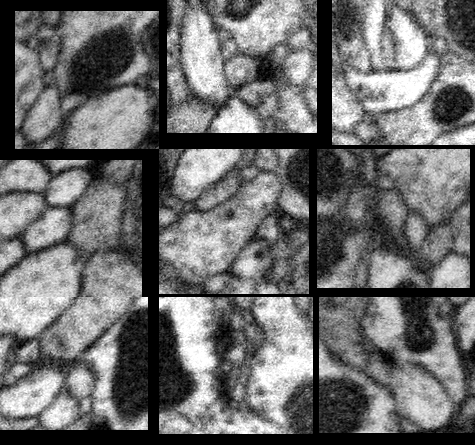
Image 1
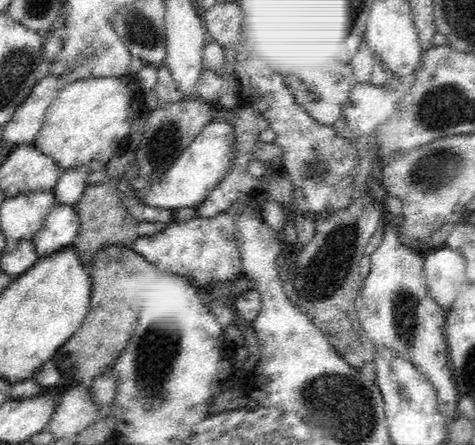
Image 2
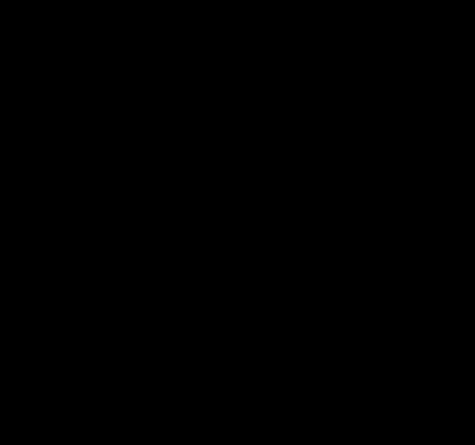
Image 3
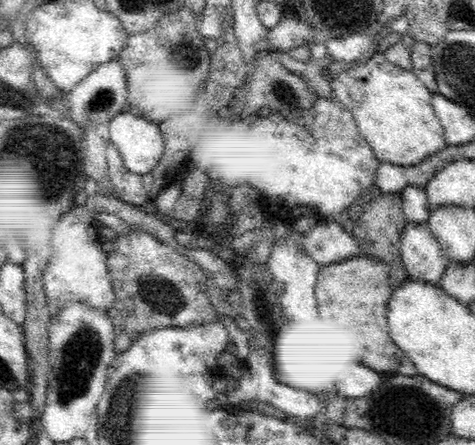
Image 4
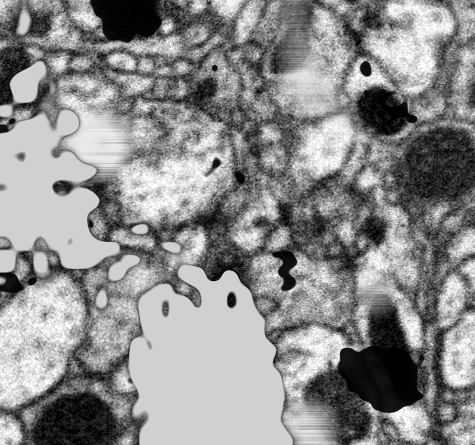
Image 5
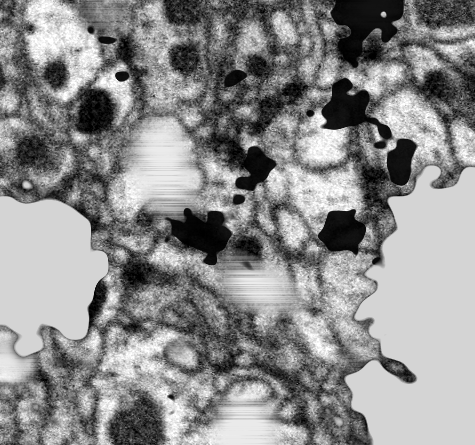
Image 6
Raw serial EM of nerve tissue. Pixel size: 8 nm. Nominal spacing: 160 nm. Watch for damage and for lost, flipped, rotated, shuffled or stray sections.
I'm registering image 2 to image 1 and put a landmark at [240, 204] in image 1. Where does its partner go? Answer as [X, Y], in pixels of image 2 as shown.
[245, 212]

